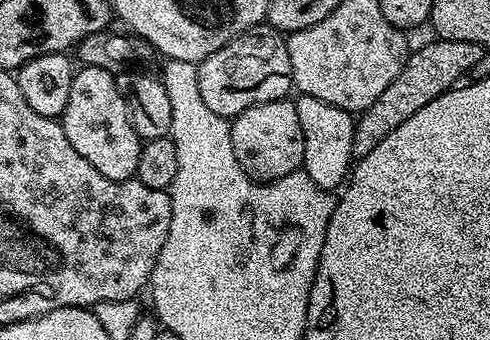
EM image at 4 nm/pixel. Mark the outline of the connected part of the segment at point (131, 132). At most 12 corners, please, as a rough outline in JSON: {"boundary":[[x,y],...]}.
{"boundary":[[82,66],[59,122],[103,177],[136,176],[143,140],[114,72]]}

